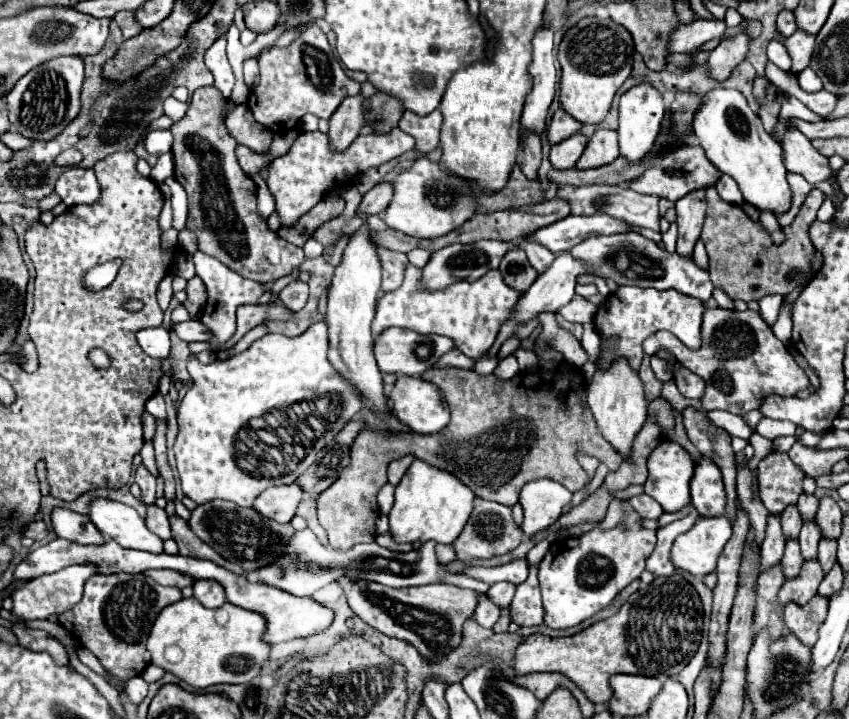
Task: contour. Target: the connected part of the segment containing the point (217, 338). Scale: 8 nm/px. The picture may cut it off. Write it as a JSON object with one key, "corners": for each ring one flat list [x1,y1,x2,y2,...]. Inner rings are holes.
{"corners":[[200,250,192,258,194,258,194,266,196,266,196,276,202,278,202,282,206,284,206,290,208,290,208,300,206,300,204,312,200,316,200,322,212,330,212,342,222,344,228,338,232,338,232,334,236,332,236,308,240,304,256,304,258,298,262,296,262,284,242,278,240,274,236,274,234,270,230,270,228,266,224,266,222,262,218,262,216,258,212,258]]}

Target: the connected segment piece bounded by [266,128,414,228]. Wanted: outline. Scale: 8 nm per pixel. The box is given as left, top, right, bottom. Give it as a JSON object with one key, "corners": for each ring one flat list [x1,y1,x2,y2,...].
{"corners":[[394,128,390,134,358,136,346,152,330,152,328,136,318,130,300,134,292,150,282,158,276,158,268,168,266,184,276,200,276,214,280,216,280,224,286,228,294,226,300,216,304,216,310,208,314,208,314,204,318,204,326,196,330,186,332,188,340,186,344,184,346,176,356,176,372,166,390,162,412,148,414,148,414,138,410,138,400,128]]}

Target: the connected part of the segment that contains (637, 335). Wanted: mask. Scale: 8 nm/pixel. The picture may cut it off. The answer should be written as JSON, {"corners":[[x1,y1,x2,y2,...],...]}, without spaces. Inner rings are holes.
{"corners":[[618,286,618,290,612,292,594,314,594,326,596,326,596,332,600,334,600,340,616,342,614,348,606,348,606,346,602,348,602,360,598,362,598,366,606,370,616,358,624,358,628,360,630,368,638,372,644,358,642,342,652,332,658,332,658,330,670,330,690,350,698,350,702,344,702,338,700,338,702,314,704,314,704,304,700,300,694,300,692,296,682,296,680,292,674,292,674,290,660,292,654,288]]}

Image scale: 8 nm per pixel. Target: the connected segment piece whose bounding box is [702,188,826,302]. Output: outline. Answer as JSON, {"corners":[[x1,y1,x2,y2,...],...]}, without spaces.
{"corners":[[716,188,706,190,706,222,702,228,702,242,706,246,710,258,710,280,716,288,724,290,732,300,760,300,768,294,790,294,796,286,800,286,810,274,810,260,814,256,814,244,810,242,808,228,816,220,816,212,824,202,824,194,820,190,812,190,804,200,796,220,790,228,786,228,786,242,776,246,760,222,754,222,746,216,746,212,736,206,724,202]]}

